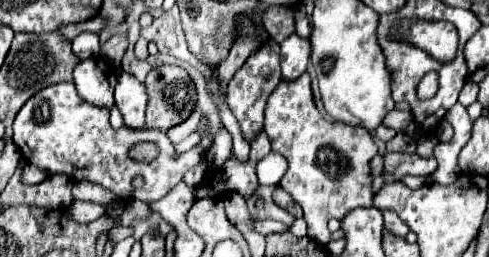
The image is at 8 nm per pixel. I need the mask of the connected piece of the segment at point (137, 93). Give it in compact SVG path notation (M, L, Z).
M122 72L116 84L116 106L122 112L126 128L144 128L148 94L142 82L138 82L132 74Z

